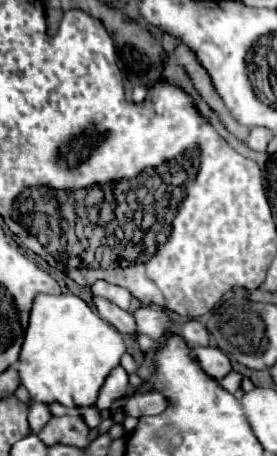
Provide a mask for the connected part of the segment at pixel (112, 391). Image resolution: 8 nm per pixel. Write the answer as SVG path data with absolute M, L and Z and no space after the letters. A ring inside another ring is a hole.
M118 365L116 369L110 371L110 375L106 377L104 385L102 385L102 393L100 393L100 403L96 403L100 409L108 409L110 403L118 397L122 397L128 391L128 375L126 371Z

